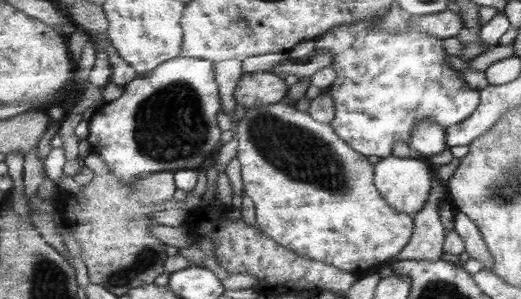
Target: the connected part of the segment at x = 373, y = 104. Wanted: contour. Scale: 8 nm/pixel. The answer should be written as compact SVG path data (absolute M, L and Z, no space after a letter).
M376 16L343 24L316 41L318 48L333 52L334 69L338 72L338 80L331 87L337 106L337 117L333 122L337 133L354 150L369 157L385 159L394 154L394 146L398 142L406 142L412 148L415 130L425 120L433 120L446 129L468 120L482 106L482 95L481 90L466 84L458 70L452 67L443 38L413 27L409 21L405 33L393 34L380 28L382 19L383 16Z

